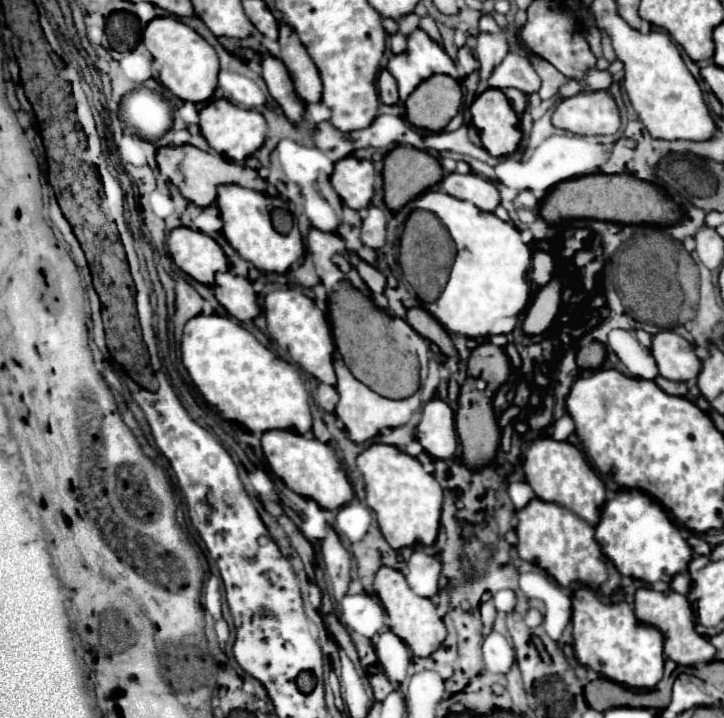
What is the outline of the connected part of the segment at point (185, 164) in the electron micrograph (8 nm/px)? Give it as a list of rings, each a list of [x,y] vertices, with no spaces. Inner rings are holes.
[[[184,144],[184,146],[162,146],[156,150],[156,162],[158,168],[164,176],[168,176],[172,180],[172,184],[178,186],[178,190],[182,192],[182,196],[190,202],[194,202],[196,206],[210,206],[216,200],[216,188],[220,184],[238,184],[250,190],[258,190],[264,192],[266,190],[266,182],[258,176],[256,170],[248,168],[248,166],[240,166],[234,164],[230,160],[226,160],[220,154],[208,154],[196,146]]]

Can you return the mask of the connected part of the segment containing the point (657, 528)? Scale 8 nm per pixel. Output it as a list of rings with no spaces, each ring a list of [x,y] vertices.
[[[642,490],[618,492],[616,498],[604,504],[602,518],[596,524],[596,540],[622,576],[648,584],[658,580],[670,582],[678,572],[686,570],[692,560],[692,548],[680,536],[680,530],[670,522],[662,506]]]

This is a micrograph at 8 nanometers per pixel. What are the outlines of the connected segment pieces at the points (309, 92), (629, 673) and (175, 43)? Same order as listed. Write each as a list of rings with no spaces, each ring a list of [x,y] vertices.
[[[280,22],[280,60],[290,72],[290,78],[296,86],[298,96],[304,102],[320,102],[322,98],[322,80],[318,76],[318,70],[314,68],[314,62],[310,60],[306,48],[298,40],[298,34],[290,24]]]
[[[576,588],[572,592],[572,628],[576,658],[600,676],[638,690],[650,690],[662,680],[662,632],[638,622],[628,602],[604,604],[590,588]]]
[[[154,18],[144,30],[144,46],[154,56],[154,64],[160,74],[160,82],[178,98],[190,102],[204,102],[212,98],[218,84],[218,56],[216,50],[198,36],[190,26],[180,20]]]

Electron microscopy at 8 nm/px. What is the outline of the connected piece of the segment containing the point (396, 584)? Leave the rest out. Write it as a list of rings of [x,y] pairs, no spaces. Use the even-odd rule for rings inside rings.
[[[382,566],[376,572],[376,580],[374,580],[374,592],[380,598],[386,614],[388,614],[388,626],[390,630],[416,654],[416,656],[430,656],[434,650],[438,650],[438,646],[442,644],[442,640],[446,638],[446,626],[442,622],[442,618],[436,612],[436,606],[432,604],[432,600],[422,598],[418,594],[414,594],[410,590],[410,586],[406,584],[406,578],[388,566]]]

